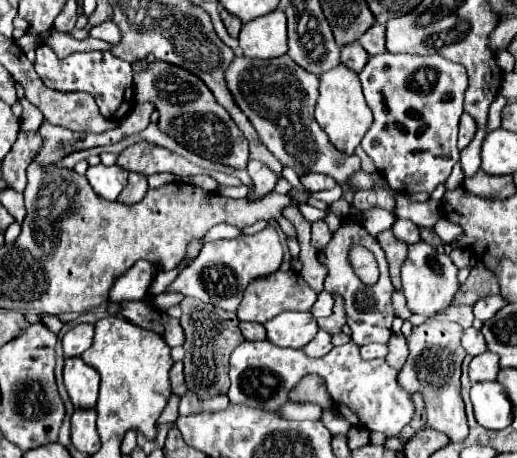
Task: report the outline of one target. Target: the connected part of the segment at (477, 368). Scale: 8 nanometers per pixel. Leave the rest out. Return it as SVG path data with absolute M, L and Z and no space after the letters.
M486 351L470 361L470 381L496 381L500 367L498 367L498 355Z

